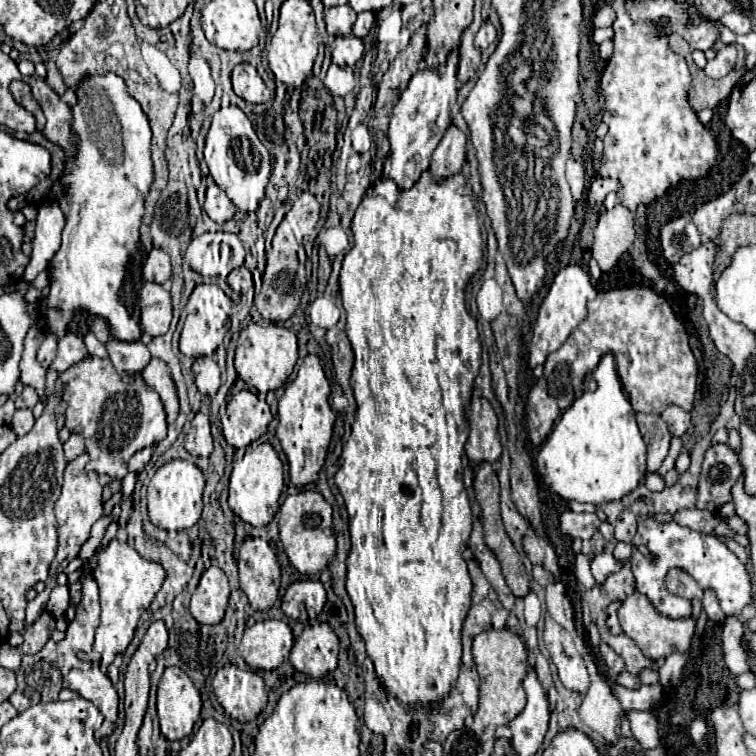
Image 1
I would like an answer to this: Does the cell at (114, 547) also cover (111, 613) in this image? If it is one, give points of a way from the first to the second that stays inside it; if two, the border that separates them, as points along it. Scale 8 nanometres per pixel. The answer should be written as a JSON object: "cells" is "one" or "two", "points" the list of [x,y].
{"cells":"one","points":[[117,580]]}

